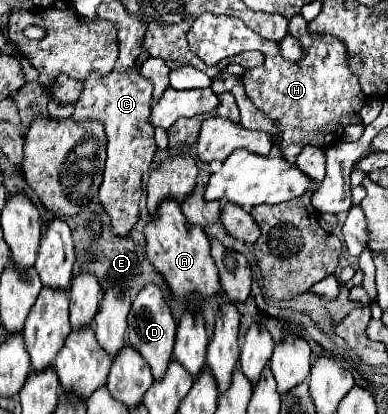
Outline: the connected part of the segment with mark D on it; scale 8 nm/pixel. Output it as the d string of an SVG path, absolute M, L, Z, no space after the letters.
M147 284L135 298L133 306L131 306L131 312L129 312L129 328L127 328L127 334L129 334L129 344L133 348L137 348L143 358L149 362L151 366L151 372L153 372L153 378L163 378L165 370L167 370L167 364L173 356L173 344L175 344L175 320L171 316L171 308L167 306L167 300L163 296L163 290L157 286L157 284Z

